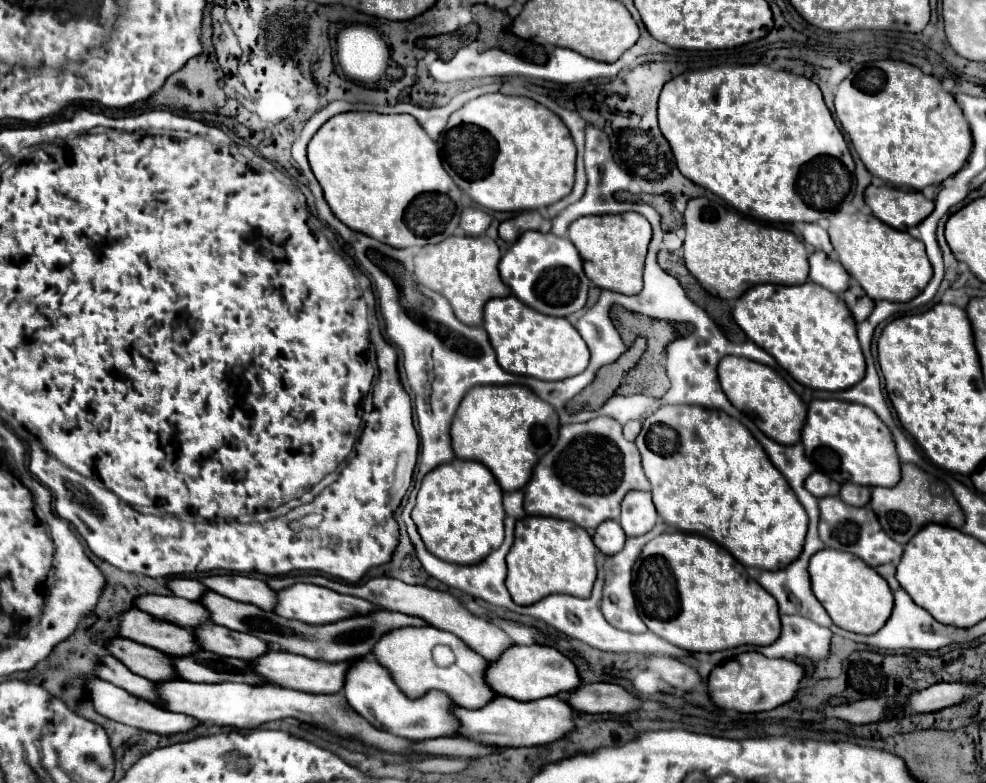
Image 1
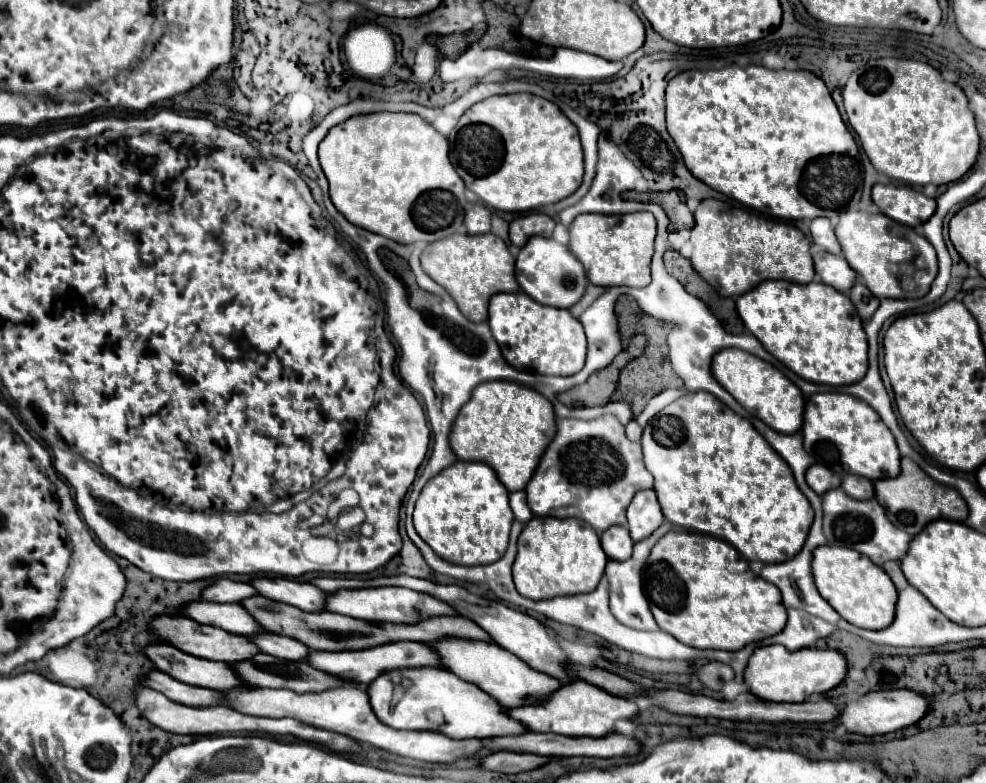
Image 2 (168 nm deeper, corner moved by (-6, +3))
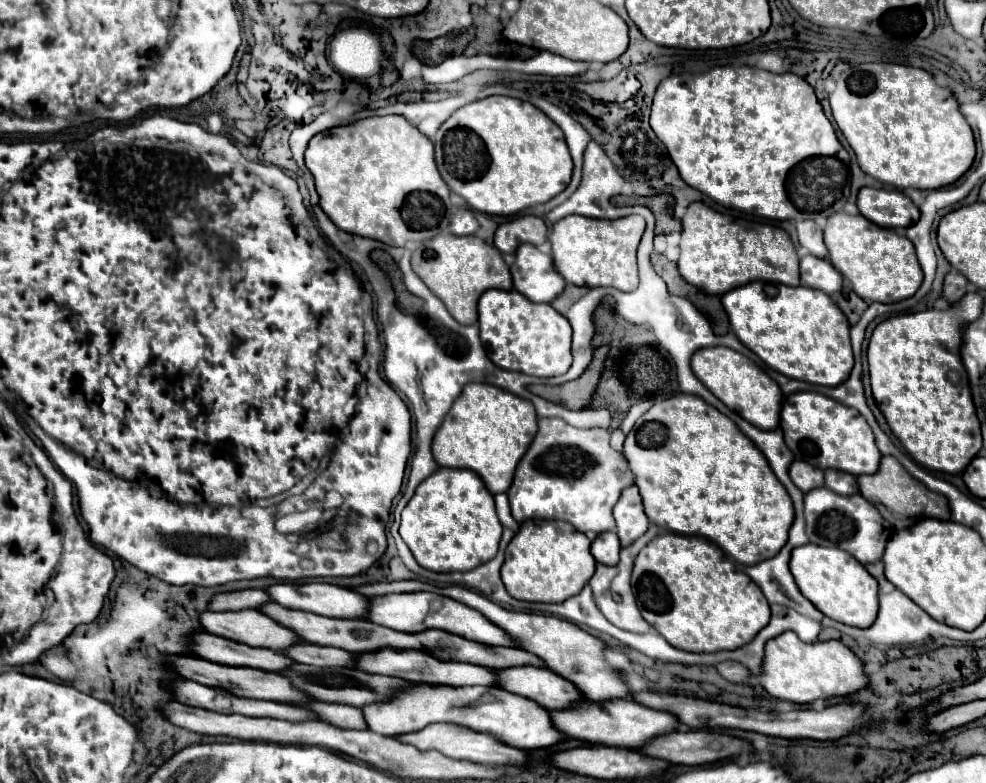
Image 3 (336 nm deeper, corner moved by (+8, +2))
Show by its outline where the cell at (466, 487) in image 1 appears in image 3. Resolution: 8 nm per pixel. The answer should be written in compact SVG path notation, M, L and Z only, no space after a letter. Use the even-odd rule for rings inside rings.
M438 468L436 474L428 476L420 486L416 488L416 494L402 510L402 524L400 524L400 536L412 550L416 562L422 568L428 568L432 572L468 572L488 560L492 560L498 552L500 536L502 536L502 524L496 514L494 496L484 486L482 478L476 476L472 470L458 470L458 468Z

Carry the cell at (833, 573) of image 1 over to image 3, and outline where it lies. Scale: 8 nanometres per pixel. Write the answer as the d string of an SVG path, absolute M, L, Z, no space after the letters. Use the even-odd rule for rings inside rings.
M804 544L792 550L790 572L800 588L800 592L828 618L856 626L868 628L878 614L878 582L868 570L856 562L850 554L836 548L824 548L816 544Z

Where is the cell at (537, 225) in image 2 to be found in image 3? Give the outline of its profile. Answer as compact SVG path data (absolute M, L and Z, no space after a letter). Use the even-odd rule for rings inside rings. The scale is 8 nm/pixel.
M520 216L512 222L506 222L502 224L498 230L496 230L496 236L494 236L494 246L500 250L500 252L514 252L514 248L518 244L534 244L534 246L540 246L544 240L546 240L546 224L542 218L538 216Z

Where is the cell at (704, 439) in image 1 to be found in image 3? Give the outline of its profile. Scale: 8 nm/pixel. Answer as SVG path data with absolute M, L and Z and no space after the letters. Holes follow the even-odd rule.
M676 394L656 402L642 416L626 436L624 456L636 476L646 516L668 532L702 536L714 542L740 564L756 564L764 558L772 558L788 540L794 506L784 486L776 482L764 454L752 446L752 440L746 438L732 420L692 394Z

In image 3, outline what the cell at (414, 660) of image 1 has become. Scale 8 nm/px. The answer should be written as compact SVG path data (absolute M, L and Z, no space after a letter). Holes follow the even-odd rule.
M512 666L512 670L492 670L500 678L500 688L522 698L532 698L548 710L562 710L572 702L578 702L580 692L558 674L540 670L538 666Z

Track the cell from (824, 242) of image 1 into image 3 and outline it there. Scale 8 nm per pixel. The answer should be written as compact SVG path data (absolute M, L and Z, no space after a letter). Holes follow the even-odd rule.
M804 220L798 224L798 240L804 248L810 250L810 254L818 258L826 258L826 246L822 242L822 230L818 228L816 222Z

